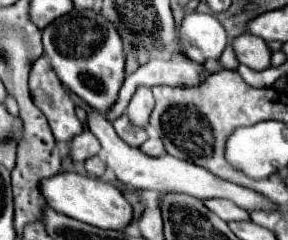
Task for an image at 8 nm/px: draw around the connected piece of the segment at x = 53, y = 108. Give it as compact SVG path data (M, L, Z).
M47 58L35 60L29 74L29 92L33 104L45 114L55 140L69 142L77 134L81 134L83 124L75 116L75 106L71 98L65 94L63 84L53 72Z

